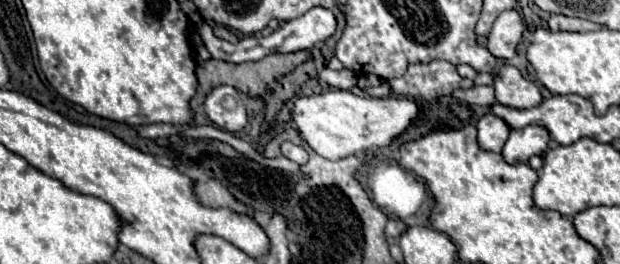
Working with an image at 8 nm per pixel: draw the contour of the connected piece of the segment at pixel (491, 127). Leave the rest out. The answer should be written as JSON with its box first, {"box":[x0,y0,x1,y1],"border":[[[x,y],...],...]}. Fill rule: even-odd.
{"box":[476,113,510,153],"border":[[[486,113],[484,117],[480,117],[476,121],[476,125],[478,125],[478,143],[480,143],[480,147],[486,149],[486,151],[500,153],[504,143],[508,141],[508,135],[510,135],[508,123],[494,113]]]}

